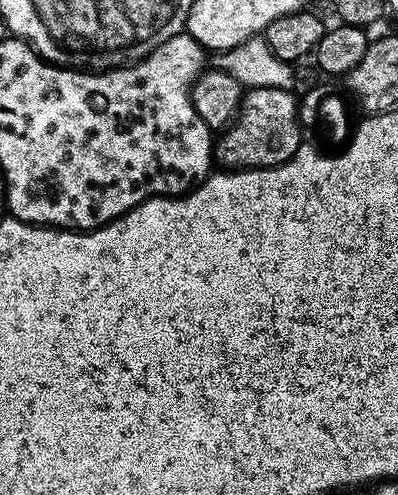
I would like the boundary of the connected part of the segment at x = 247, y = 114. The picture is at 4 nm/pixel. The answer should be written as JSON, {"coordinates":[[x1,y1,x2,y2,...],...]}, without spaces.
{"coordinates":[[276,86,251,87,243,95,238,115,229,128,217,137,212,156,223,169,271,168,288,162,304,143,304,125,298,120,299,97,293,91]]}

